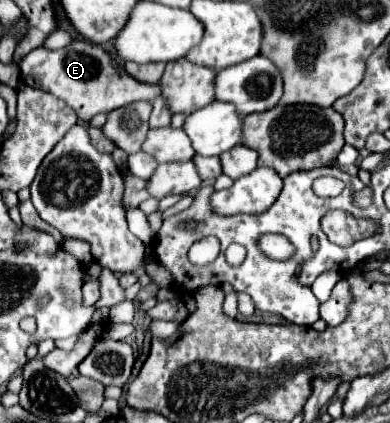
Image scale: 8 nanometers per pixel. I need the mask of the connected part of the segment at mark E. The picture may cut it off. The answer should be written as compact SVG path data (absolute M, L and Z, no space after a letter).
M79 39L57 51L51 51L47 47L37 47L23 57L19 69L27 85L43 89L63 99L71 109L75 109L79 121L85 123L89 123L97 113L109 113L113 109L131 105L133 101L153 101L155 97L161 95L159 83L151 85L137 81L99 45Z

